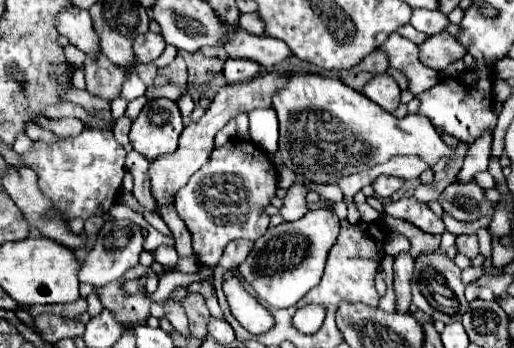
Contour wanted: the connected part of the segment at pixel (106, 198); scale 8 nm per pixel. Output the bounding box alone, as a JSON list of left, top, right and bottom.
[20,109,126,223]

